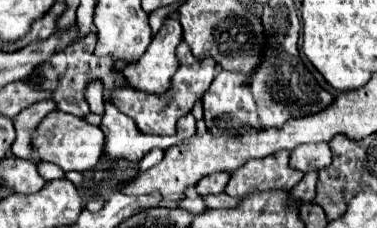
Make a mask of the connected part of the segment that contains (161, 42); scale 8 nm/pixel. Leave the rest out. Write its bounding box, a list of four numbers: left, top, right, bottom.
[120,20,182,94]

